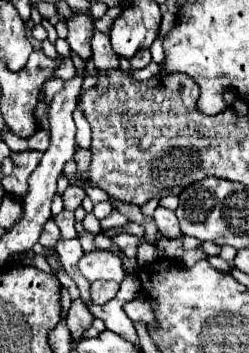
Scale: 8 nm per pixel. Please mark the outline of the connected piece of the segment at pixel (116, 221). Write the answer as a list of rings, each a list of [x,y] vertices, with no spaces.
[[[113,207],[110,215],[100,221],[100,225],[103,229],[108,230],[113,227],[123,227],[128,222],[128,219],[121,214],[116,207]]]

